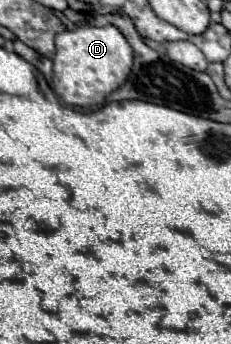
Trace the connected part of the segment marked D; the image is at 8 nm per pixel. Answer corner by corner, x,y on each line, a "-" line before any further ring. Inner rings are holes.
80,25
76,29
62,31
56,35
56,49
58,49
58,57
54,55
52,85
56,95
64,99
66,105
80,105
80,107
102,105
104,99
112,91
116,91
130,73
132,49
114,25
106,25
106,27
-
92,71
104,75
92,75

